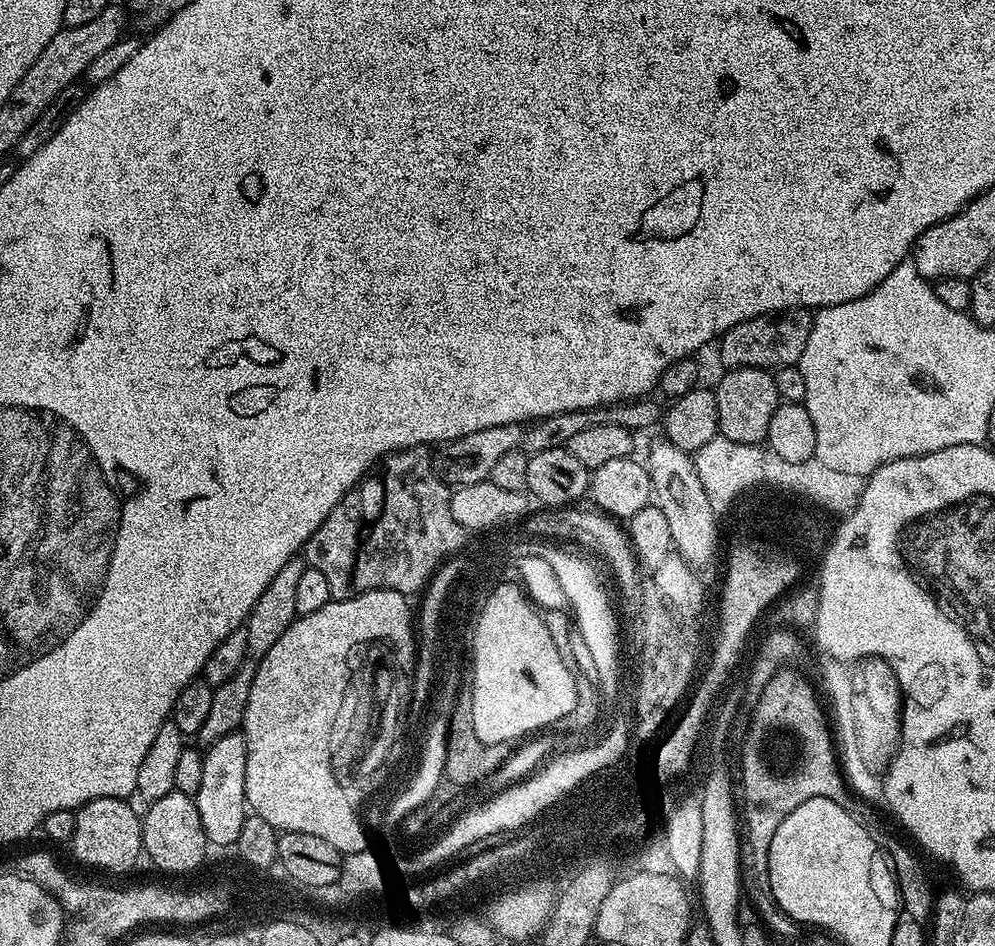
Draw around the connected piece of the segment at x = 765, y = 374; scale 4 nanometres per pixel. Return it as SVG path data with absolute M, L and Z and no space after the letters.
M733 368L723 374L725 376L714 384L719 435L730 438L730 442L763 445L768 438L770 418L774 418L774 410L782 402L772 372L767 368Z

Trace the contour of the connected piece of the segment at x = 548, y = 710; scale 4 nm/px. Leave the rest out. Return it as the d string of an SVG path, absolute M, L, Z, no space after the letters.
M511 584L505 588L500 588L495 593L492 600L484 607L484 620L482 622L482 630L478 630L476 634L476 724L479 731L485 739L502 739L505 740L515 731L524 732L536 728L536 724L555 725L566 714L577 711L578 708L578 680L572 677L569 661L563 660L558 654L558 650L554 650L554 638L550 638L550 630L546 630L543 615L527 600L525 589L520 584Z

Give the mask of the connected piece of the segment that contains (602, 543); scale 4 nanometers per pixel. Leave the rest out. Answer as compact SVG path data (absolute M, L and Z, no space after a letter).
M548 506L544 512L533 511L531 515L523 521L523 530L531 530L543 541L566 542L569 540L577 549L585 553L593 552L597 561L608 558L612 567L616 570L617 576L620 577L620 584L623 585L624 596L627 596L627 604L633 608L636 604L636 598L640 596L637 587L637 577L635 565L632 562L636 557L636 552L632 548L632 542L624 543L628 537L627 531L613 517L597 510L595 507L580 508L581 506Z

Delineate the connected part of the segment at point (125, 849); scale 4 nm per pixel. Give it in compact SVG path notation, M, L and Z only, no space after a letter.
M98 798L97 800L88 800L76 812L76 825L74 834L70 841L70 849L84 864L89 864L92 868L105 868L108 872L128 872L136 864L136 859L141 859L142 845L140 842L141 817L136 816L134 809L128 805L127 799L118 798Z

